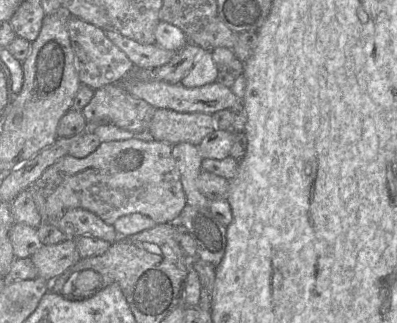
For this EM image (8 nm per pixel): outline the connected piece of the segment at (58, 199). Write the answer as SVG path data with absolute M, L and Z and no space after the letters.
M127 139L102 142L84 158L66 155L47 168L29 187L36 208L43 222L59 219L70 209L84 209L99 216L106 224L113 225L117 219L133 213L148 216L156 224L176 223L182 209L187 205L180 180L180 172L172 157L172 146L160 141Z

